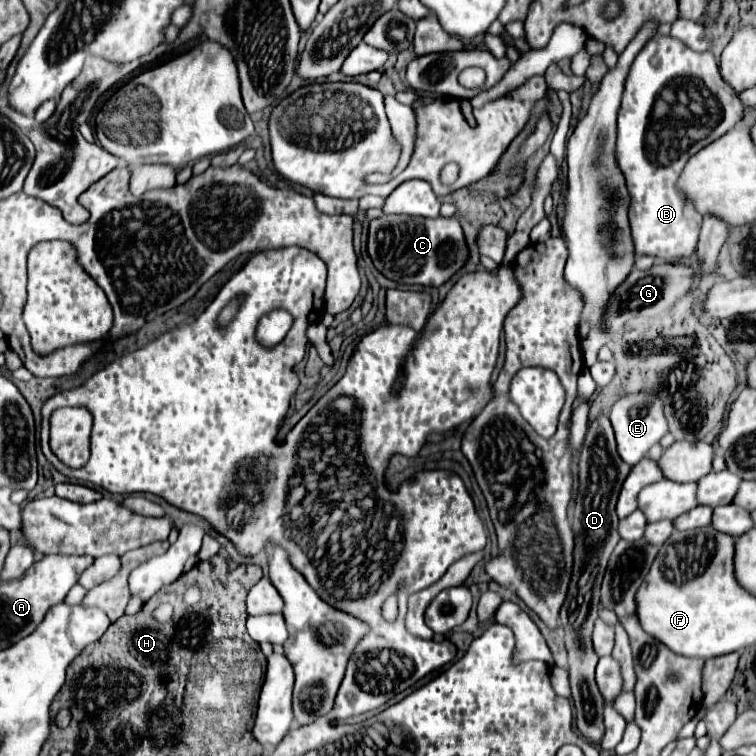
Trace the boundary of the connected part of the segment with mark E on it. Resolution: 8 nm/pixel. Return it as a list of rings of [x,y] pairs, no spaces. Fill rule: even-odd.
[[[637,393],[631,397],[623,397],[621,401],[615,403],[615,409],[611,409],[611,425],[615,429],[615,439],[617,439],[617,451],[619,457],[627,465],[639,463],[647,451],[659,443],[659,439],[667,433],[667,419],[663,415],[663,405],[659,399],[655,399],[653,393]]]

